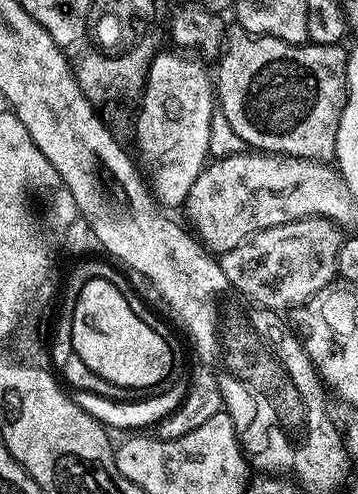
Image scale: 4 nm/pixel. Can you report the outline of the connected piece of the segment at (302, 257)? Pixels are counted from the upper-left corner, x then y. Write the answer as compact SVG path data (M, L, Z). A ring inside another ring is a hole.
M311 216L309 218L295 218L293 222L283 222L257 234L249 234L240 239L240 243L219 255L218 261L222 272L226 272L226 280L234 284L239 294L253 301L258 306L265 306L267 310L284 312L287 306L301 307L306 304L323 286L329 285L337 277L336 261L340 255L342 233L336 227L337 223L331 218Z

